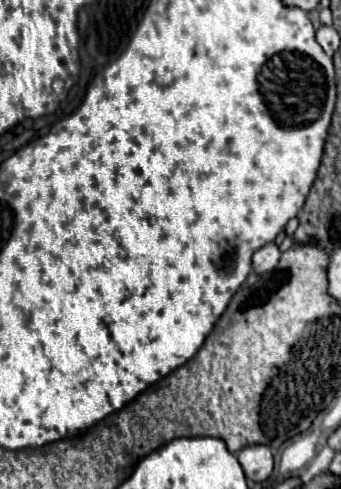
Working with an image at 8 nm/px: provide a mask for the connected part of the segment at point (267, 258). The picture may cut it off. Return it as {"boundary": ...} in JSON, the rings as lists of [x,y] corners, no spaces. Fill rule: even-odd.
{"boundary":[[[269,243],[269,245],[261,247],[261,249],[253,255],[253,261],[251,261],[253,271],[255,271],[257,275],[263,275],[263,273],[271,271],[271,269],[277,265],[279,255],[281,255],[281,253],[279,253],[279,249],[277,249],[275,243]]]}

